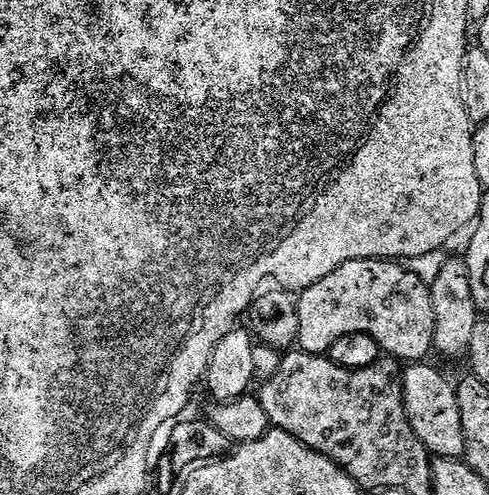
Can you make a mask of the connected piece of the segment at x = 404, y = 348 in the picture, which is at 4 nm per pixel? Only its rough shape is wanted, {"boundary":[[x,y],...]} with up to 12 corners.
{"boundary":[[398,260],[341,263],[298,294],[302,352],[370,334],[435,349],[430,284]]}

